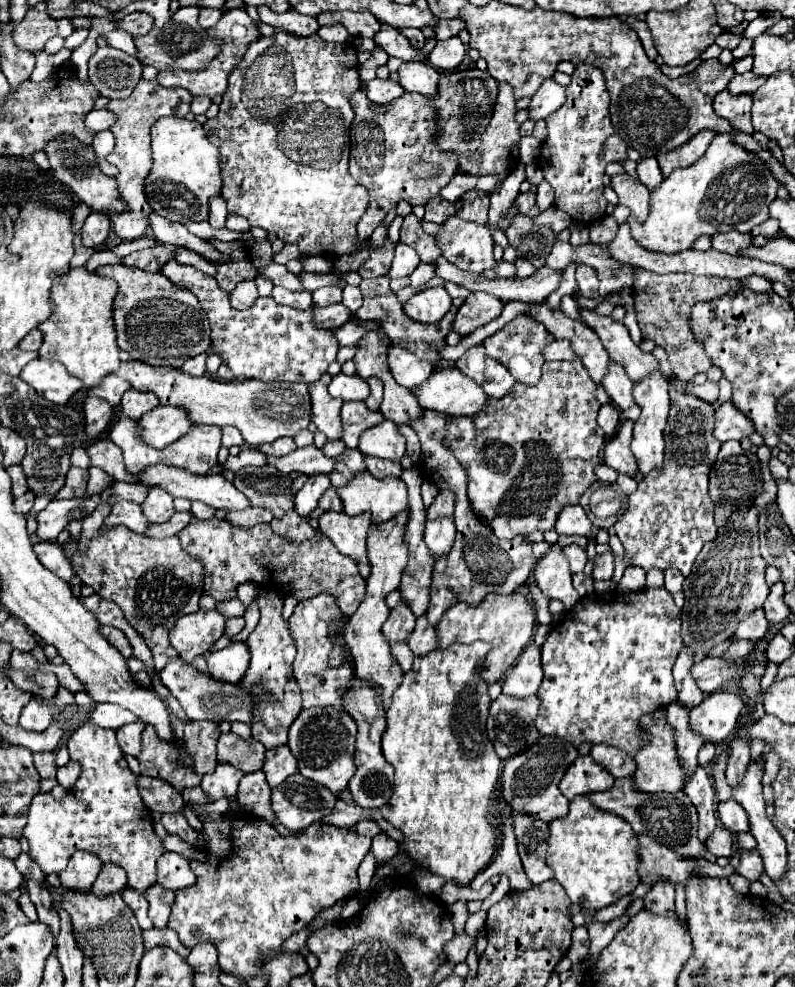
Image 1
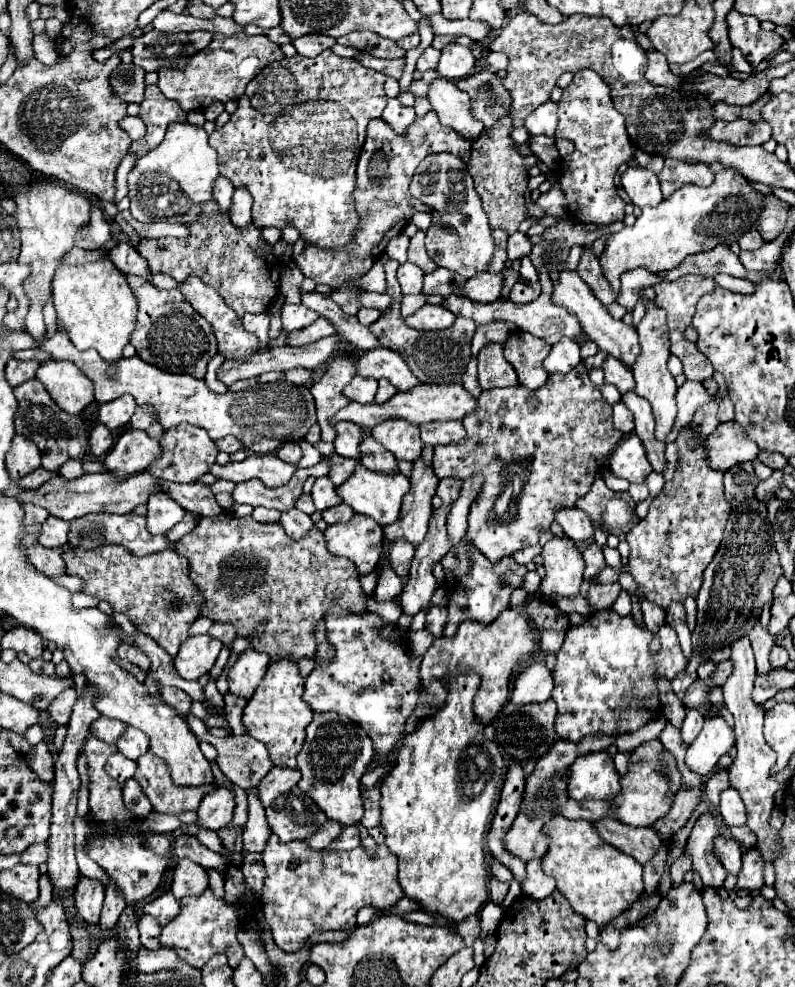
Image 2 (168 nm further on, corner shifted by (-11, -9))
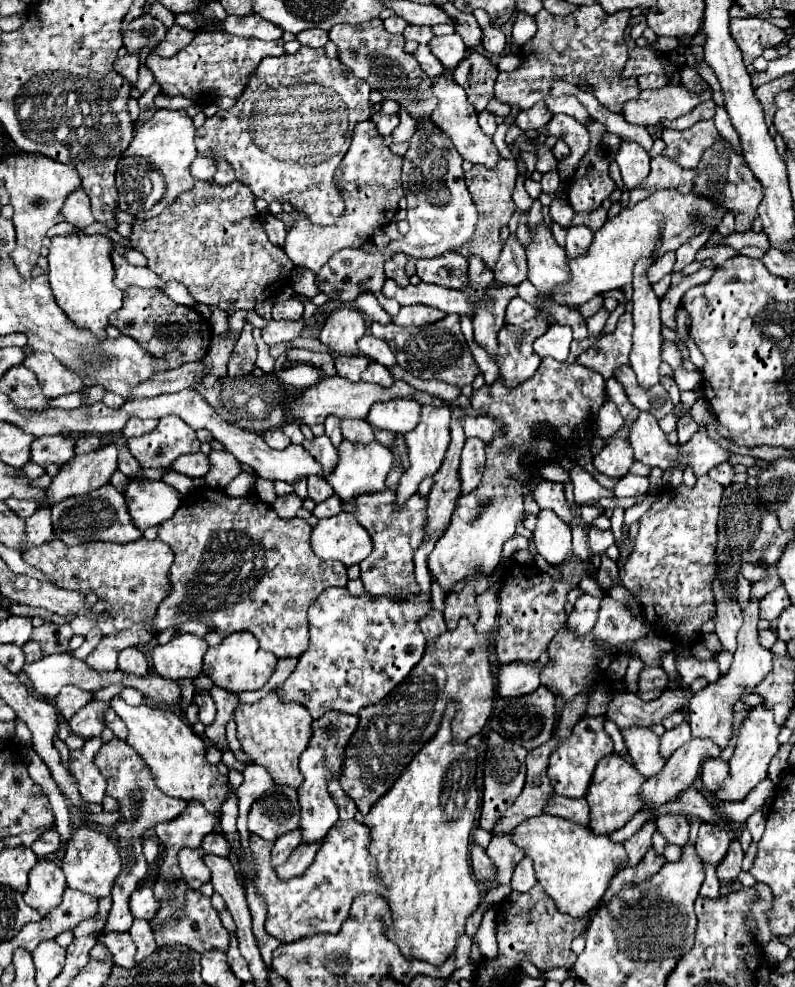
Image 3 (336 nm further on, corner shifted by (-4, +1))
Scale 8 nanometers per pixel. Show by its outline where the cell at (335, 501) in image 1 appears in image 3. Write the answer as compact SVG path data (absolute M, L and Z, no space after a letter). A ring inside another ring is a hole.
M331 496L329 500L325 502L319 502L313 510L313 516L317 518L331 518L331 516L337 516L341 512L341 500L337 496Z

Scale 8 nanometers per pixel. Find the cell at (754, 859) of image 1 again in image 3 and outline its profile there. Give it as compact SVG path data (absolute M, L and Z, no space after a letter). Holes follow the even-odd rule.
M735 840L729 846L729 852L725 854L725 860L717 866L717 878L719 880L735 880L737 874L741 872L741 860L743 860L743 850L741 844Z

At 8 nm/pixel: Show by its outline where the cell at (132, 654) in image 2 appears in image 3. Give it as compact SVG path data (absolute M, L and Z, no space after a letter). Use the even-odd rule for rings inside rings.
M125 648L119 656L117 666L121 672L131 672L137 676L145 676L149 672L149 662L139 648Z

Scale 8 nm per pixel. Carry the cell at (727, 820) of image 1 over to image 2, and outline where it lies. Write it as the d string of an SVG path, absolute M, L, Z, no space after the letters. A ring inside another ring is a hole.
M728 788L720 794L720 814L724 818L724 824L728 828L734 826L744 826L746 824L746 810L744 810L744 802L738 796L736 790Z

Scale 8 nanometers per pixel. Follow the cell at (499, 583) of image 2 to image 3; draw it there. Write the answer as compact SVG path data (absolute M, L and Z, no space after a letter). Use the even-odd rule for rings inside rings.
M465 584L465 588L461 592L451 592L445 598L445 622L447 622L447 630L455 630L457 622L461 616L465 616L471 624L477 624L479 620L479 610L477 610L477 602L475 602L475 592L473 592L473 584Z

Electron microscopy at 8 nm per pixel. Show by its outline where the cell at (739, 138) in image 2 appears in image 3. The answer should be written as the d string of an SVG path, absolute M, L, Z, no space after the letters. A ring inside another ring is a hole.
M703 120L693 124L689 130L673 132L665 130L661 140L665 142L665 150L661 152L665 158L677 162L681 168L695 168L705 152L705 148L713 146L719 132L715 130L713 120Z

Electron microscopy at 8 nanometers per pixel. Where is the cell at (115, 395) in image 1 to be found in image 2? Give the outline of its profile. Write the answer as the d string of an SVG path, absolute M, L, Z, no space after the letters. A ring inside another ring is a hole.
M124 394L112 402L100 404L98 408L98 418L100 422L104 422L110 430L122 428L130 422L130 414L136 410L136 402L130 394Z

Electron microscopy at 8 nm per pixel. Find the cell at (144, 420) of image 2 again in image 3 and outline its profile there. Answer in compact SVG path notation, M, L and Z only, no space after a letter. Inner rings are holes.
M133 418L127 422L127 426L123 428L123 436L143 436L153 432L157 426L157 420L141 420L141 418Z

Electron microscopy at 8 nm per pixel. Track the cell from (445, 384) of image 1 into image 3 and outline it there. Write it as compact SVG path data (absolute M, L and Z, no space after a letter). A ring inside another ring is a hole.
M333 376L333 378L323 378L317 384L305 388L301 392L301 396L295 396L287 402L287 408L291 410L291 414L297 422L313 426L313 424L323 424L329 414L333 414L337 418L367 418L367 412L373 406L373 402L385 402L391 398L413 398L413 392L415 392L415 388L401 380L389 388L383 388L377 384L349 382L341 376Z

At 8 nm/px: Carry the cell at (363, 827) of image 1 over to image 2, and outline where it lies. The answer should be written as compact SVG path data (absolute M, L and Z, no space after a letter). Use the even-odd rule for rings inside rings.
M354 824L354 826L346 826L344 834L340 834L340 838L336 840L336 844L332 844L328 848L330 850L336 850L336 848L340 848L340 850L352 850L356 846L360 846L360 830Z

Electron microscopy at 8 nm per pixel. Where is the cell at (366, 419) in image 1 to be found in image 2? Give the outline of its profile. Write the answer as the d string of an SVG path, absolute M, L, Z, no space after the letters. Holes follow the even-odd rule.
M338 422L336 424L336 440L334 440L334 448L336 454L346 456L346 458L360 458L360 440L364 438L368 430L362 426L356 426L352 422Z

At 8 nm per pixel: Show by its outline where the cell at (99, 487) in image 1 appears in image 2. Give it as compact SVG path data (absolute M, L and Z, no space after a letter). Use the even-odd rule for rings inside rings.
M50 516L50 518L42 524L38 542L40 542L44 548L60 548L60 546L64 546L64 544L68 542L68 540L66 540L68 528L70 528L70 524L68 524L66 520Z

